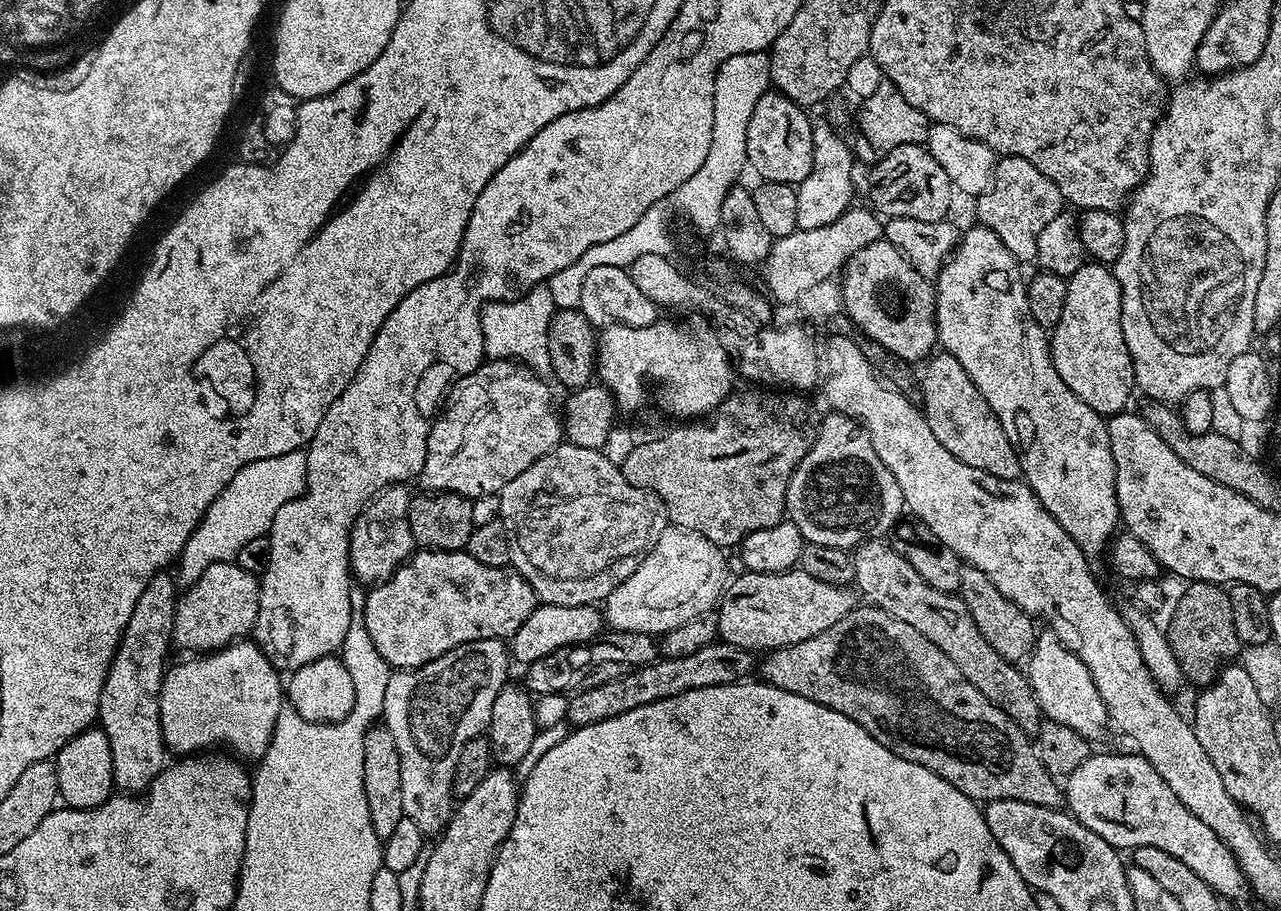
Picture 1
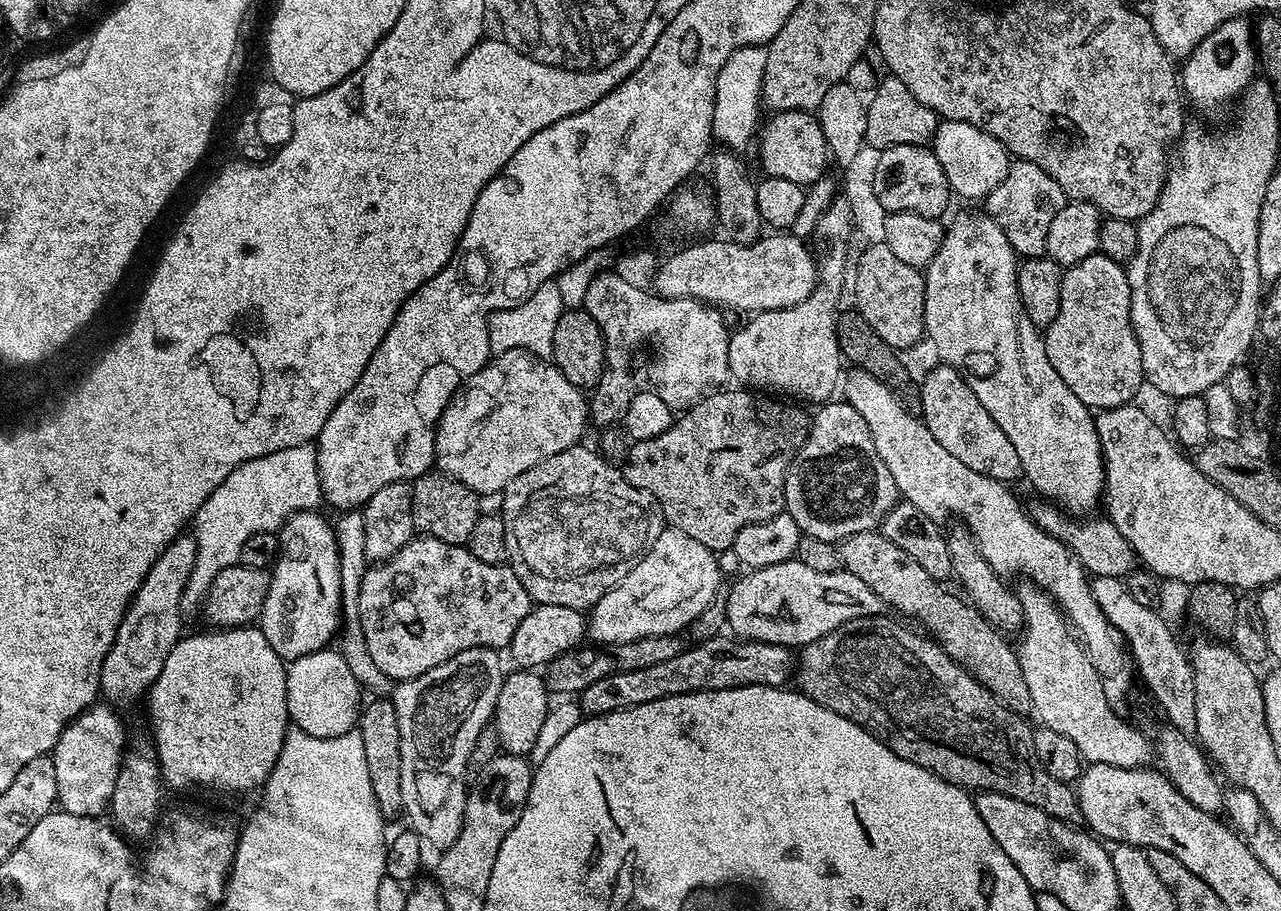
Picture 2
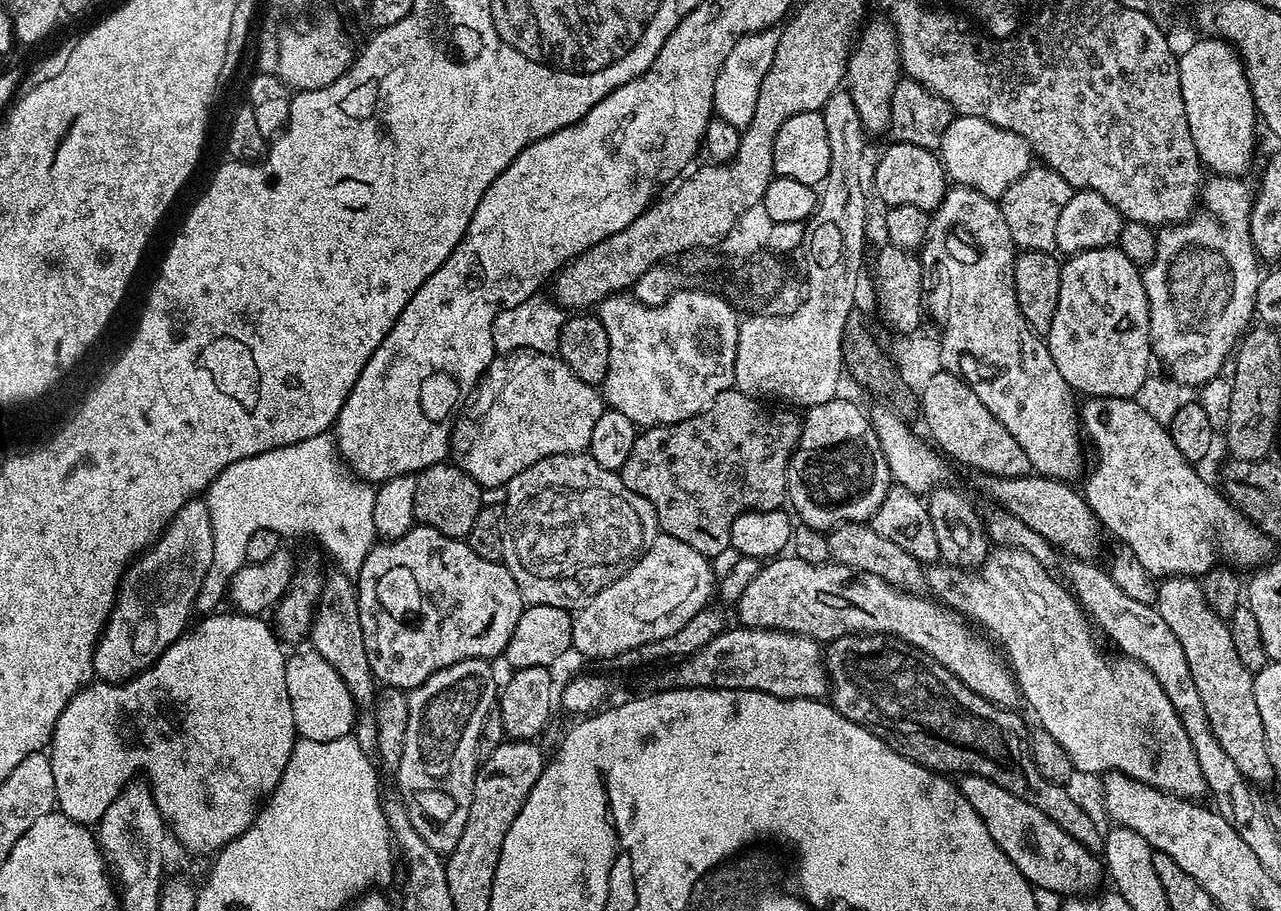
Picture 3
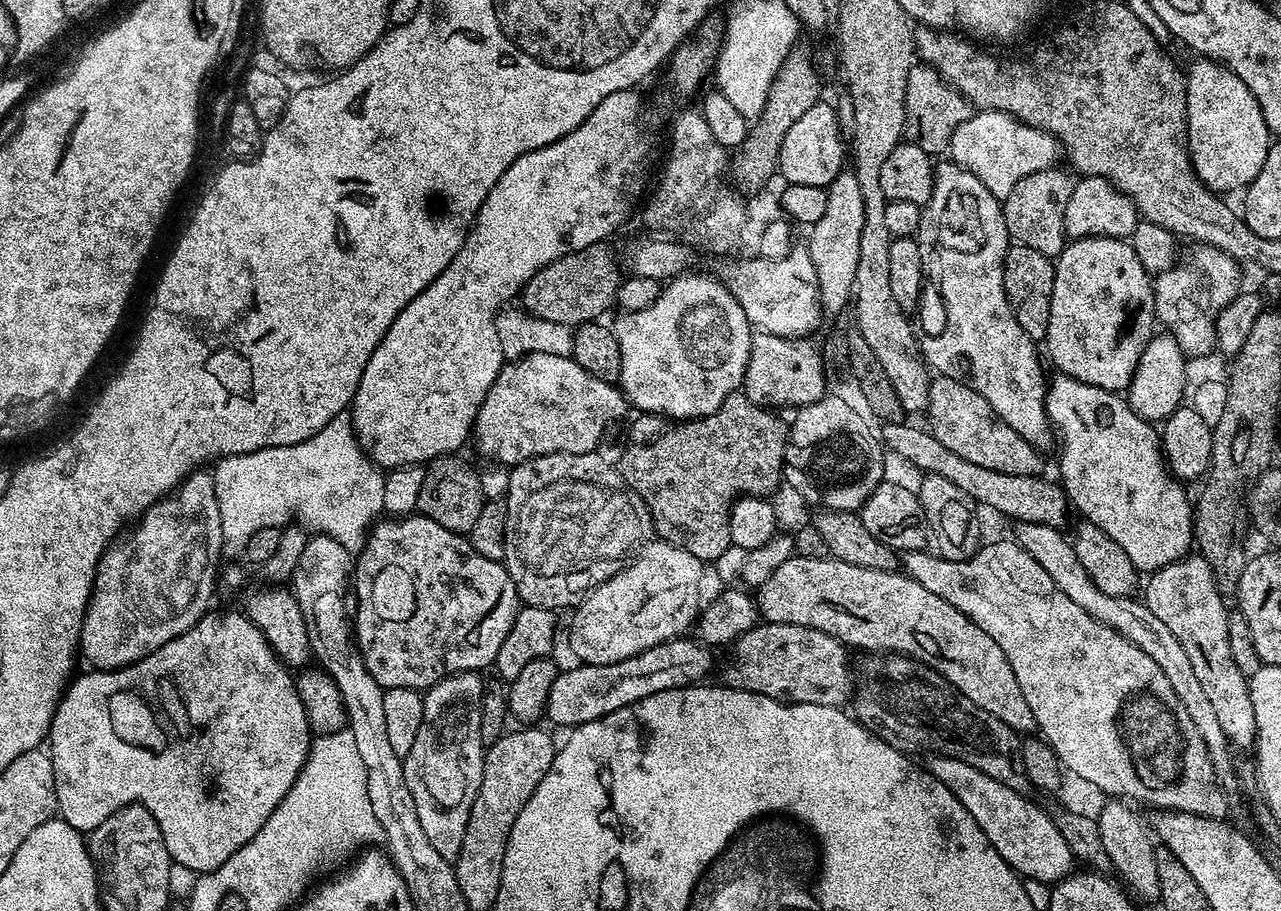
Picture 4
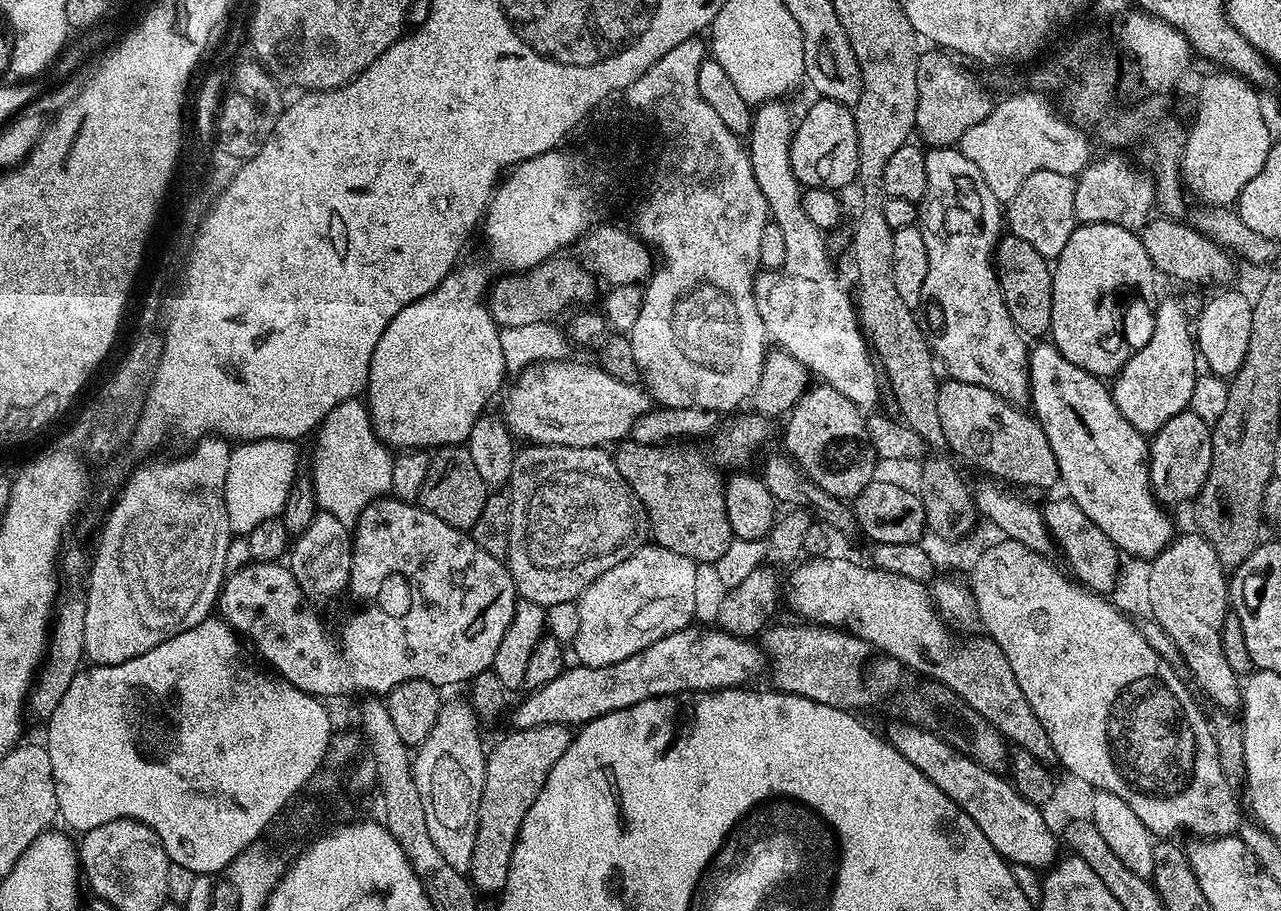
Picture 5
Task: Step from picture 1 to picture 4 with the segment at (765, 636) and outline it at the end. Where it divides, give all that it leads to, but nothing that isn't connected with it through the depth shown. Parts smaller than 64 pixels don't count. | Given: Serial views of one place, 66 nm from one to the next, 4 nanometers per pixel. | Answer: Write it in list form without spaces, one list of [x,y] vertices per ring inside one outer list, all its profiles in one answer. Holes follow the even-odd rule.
[[[793,554],[766,579],[754,599],[759,615],[767,622],[810,626],[841,640],[849,649],[865,648],[868,654],[911,656],[942,674],[974,706],[994,714],[998,722],[1006,722],[1017,734],[1037,731],[1030,705],[1022,698],[1022,686],[1018,686],[998,642],[982,626],[974,626],[962,610],[938,594],[930,594],[903,571],[874,570],[835,558],[819,560]]]

